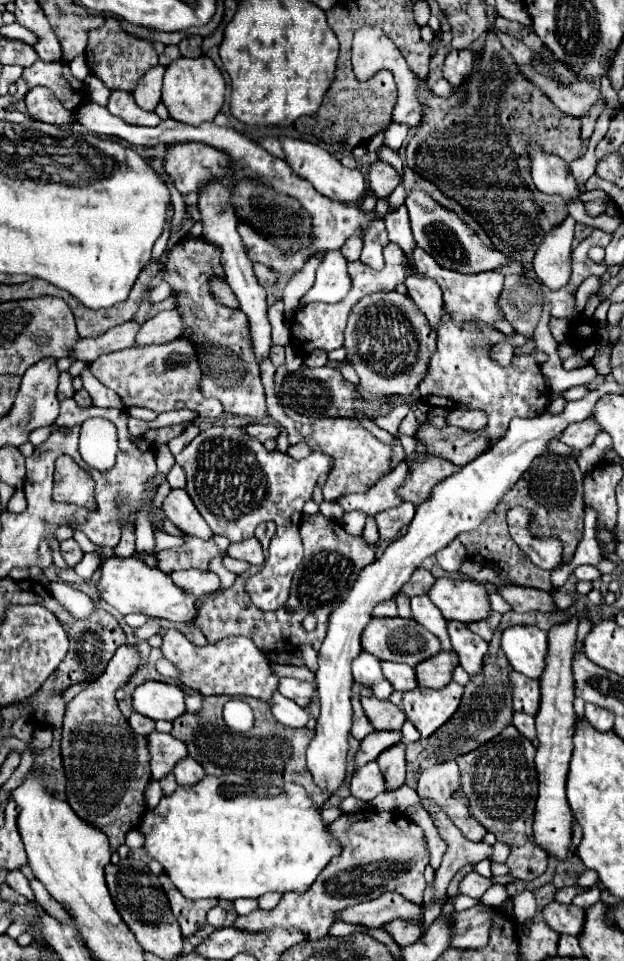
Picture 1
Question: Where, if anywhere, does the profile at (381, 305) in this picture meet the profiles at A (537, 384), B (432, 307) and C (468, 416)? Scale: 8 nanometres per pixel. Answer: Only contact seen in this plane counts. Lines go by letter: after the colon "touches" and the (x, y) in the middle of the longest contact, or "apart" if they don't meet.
A: touches (428, 362)
B: touches (422, 312)
C: apart

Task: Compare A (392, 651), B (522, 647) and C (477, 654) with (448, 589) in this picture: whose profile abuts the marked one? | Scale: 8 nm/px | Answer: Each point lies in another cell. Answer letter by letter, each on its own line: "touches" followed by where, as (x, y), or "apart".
A: apart
B: apart
C: touches (457, 620)

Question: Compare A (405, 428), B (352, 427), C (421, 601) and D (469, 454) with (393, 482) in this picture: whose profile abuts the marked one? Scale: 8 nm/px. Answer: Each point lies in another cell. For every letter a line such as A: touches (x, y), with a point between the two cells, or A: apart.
A: apart
B: touches (367, 490)
C: apart
D: apart

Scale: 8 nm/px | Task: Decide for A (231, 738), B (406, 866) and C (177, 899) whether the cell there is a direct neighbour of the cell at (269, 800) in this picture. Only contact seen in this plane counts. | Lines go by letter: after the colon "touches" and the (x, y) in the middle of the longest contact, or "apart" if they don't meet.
A: touches (269, 780)
B: touches (323, 868)
C: touches (183, 894)

